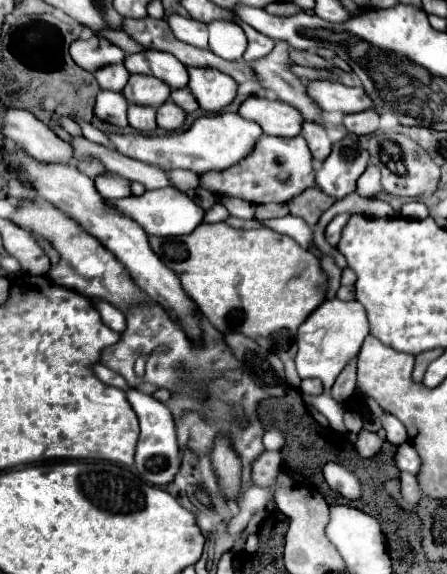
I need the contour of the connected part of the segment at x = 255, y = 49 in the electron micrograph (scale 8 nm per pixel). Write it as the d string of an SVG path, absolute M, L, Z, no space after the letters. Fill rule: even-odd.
M238 19L238 25L244 29L244 33L246 33L246 37L248 37L248 49L246 49L246 53L244 53L244 59L246 59L248 63L266 57L266 55L274 49L274 41L272 41L270 37L264 37L264 35L256 33L250 25L246 25L246 23L240 19Z

